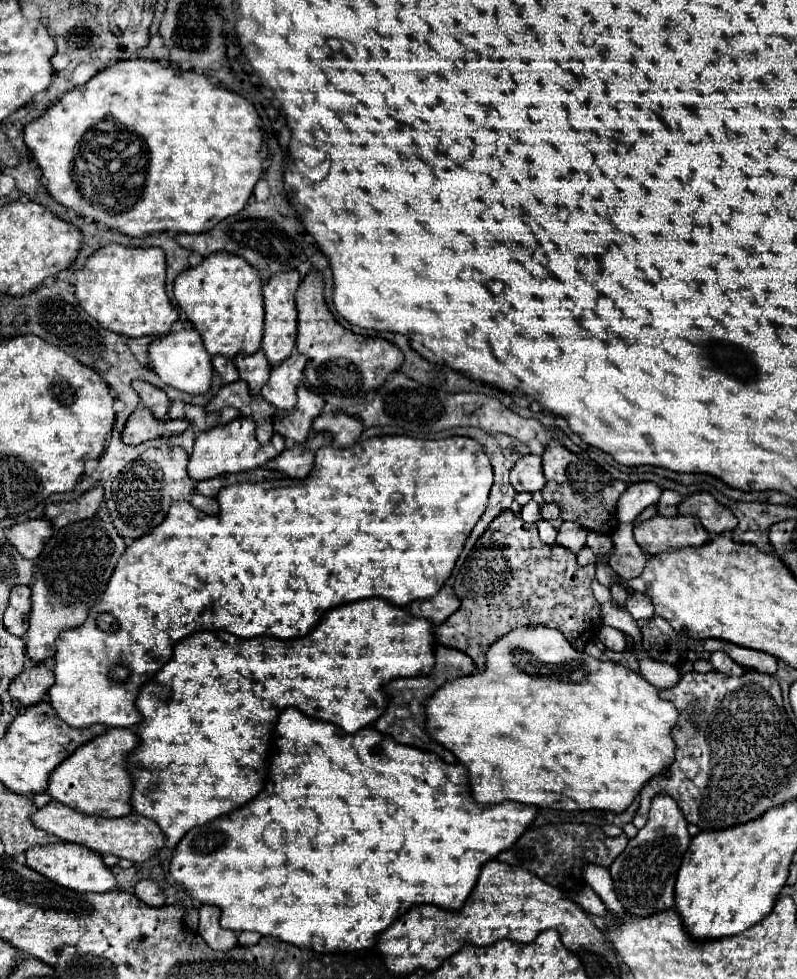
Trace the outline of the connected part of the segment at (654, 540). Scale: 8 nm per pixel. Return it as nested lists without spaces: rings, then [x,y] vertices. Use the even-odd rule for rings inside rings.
[[[653,517],[633,529],[637,545],[647,555],[659,555],[669,549],[681,547],[701,547],[711,535],[703,529],[697,517]]]

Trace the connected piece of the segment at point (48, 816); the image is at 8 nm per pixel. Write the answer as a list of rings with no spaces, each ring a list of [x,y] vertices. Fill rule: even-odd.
[[[51,801],[47,807],[39,809],[33,815],[33,823],[39,829],[57,835],[63,841],[85,845],[99,855],[115,855],[115,857],[129,859],[135,863],[137,861],[143,863],[143,861],[149,861],[151,857],[157,857],[157,853],[165,845],[165,835],[159,829],[159,825],[153,819],[147,819],[139,813],[131,813],[131,815],[119,817],[119,819],[105,819],[105,817],[85,815],[85,813],[79,813],[79,811],[63,805],[63,803]]]

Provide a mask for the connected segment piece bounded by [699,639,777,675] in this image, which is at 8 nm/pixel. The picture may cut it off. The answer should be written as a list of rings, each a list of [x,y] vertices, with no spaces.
[[[705,639],[705,641],[699,641],[699,643],[703,643],[709,653],[713,653],[713,651],[727,653],[735,663],[739,663],[745,669],[753,669],[753,671],[767,673],[767,675],[775,675],[775,671],[777,671],[777,659],[767,655],[767,653],[737,647],[729,641],[721,641],[721,639]]]

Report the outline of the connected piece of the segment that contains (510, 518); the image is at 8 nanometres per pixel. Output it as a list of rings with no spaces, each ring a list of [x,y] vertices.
[[[505,511],[481,535],[473,553],[469,553],[463,569],[459,571],[459,575],[453,583],[453,589],[455,589],[457,597],[461,597],[461,609],[457,609],[457,613],[453,613],[447,621],[443,621],[441,625],[435,627],[435,639],[439,641],[439,645],[467,653],[475,661],[479,671],[485,669],[487,649],[497,639],[501,639],[503,635],[513,631],[515,627],[543,625],[543,627],[553,627],[553,629],[565,631],[567,641],[577,651],[583,651],[585,645],[589,641],[593,641],[597,637],[597,631],[601,629],[601,607],[591,593],[593,579],[595,579],[593,565],[579,567],[575,555],[569,553],[567,549],[563,549],[559,545],[545,545],[539,539],[535,523],[525,523],[521,519],[521,515],[517,515],[513,511]]]

